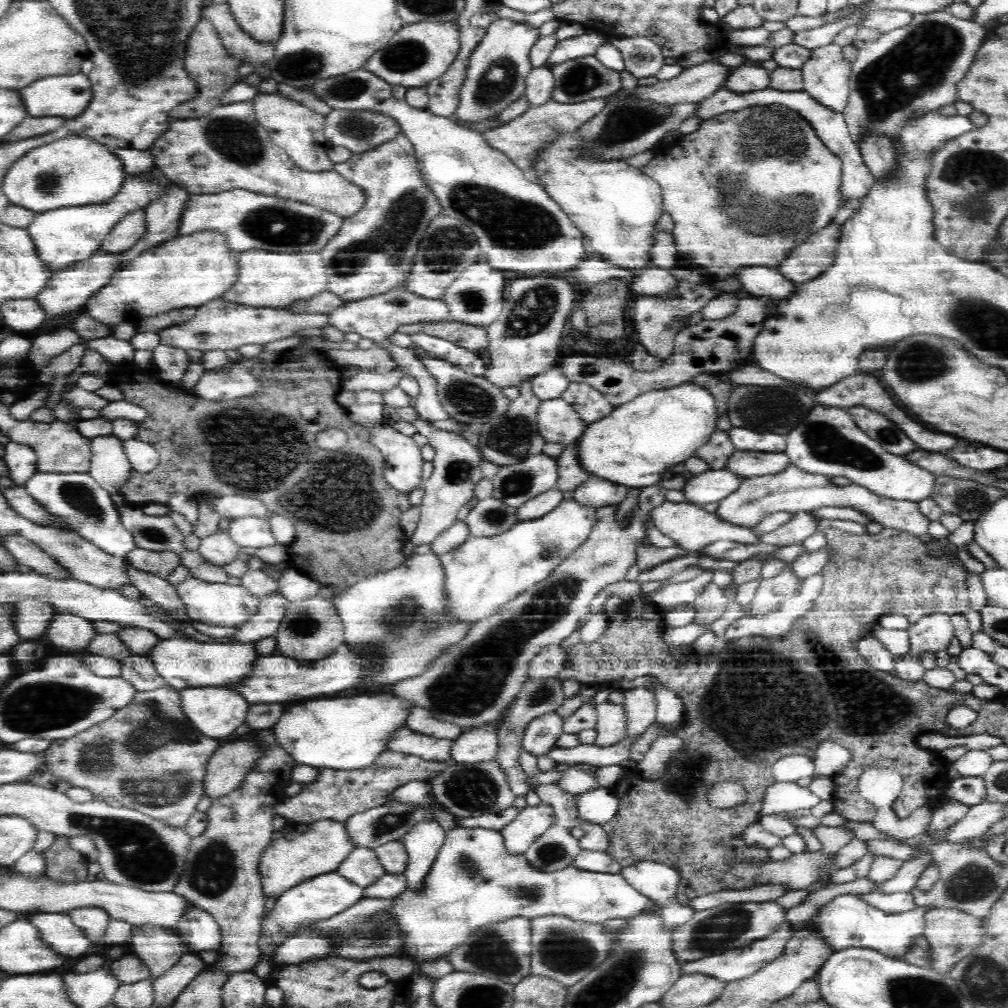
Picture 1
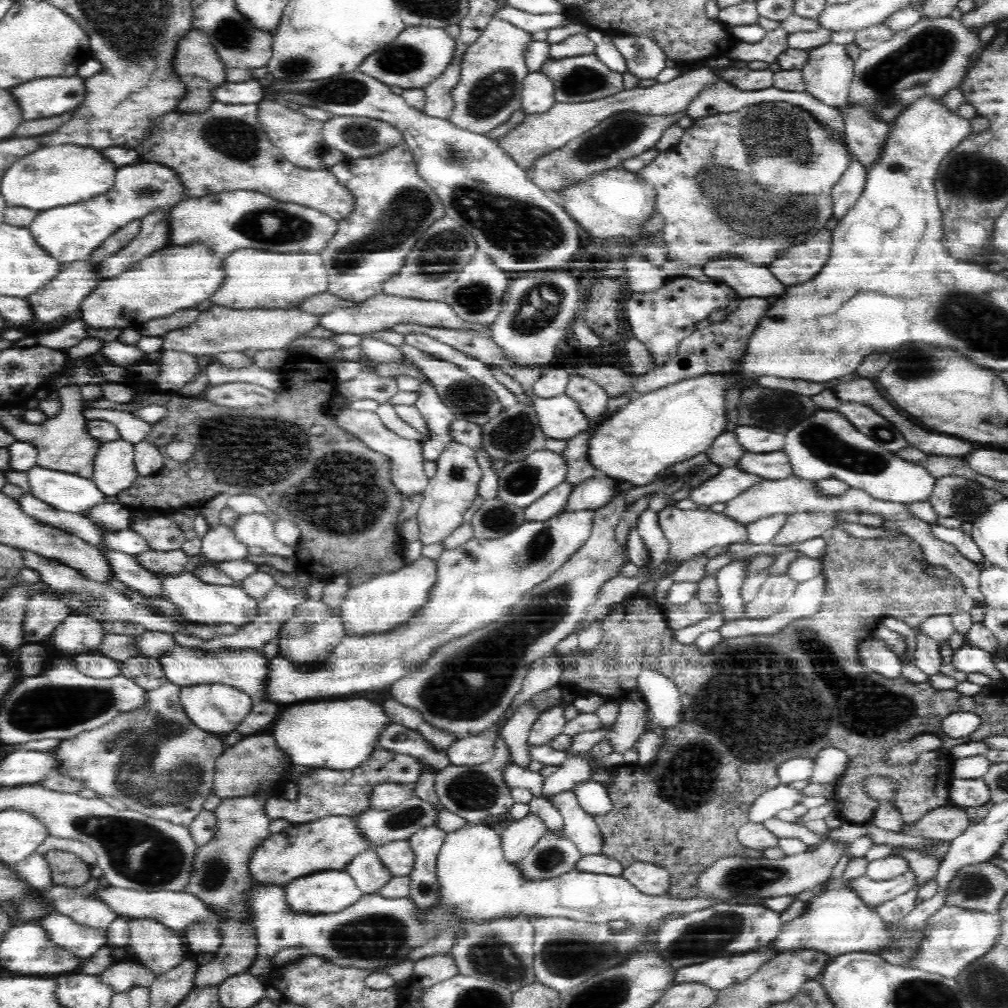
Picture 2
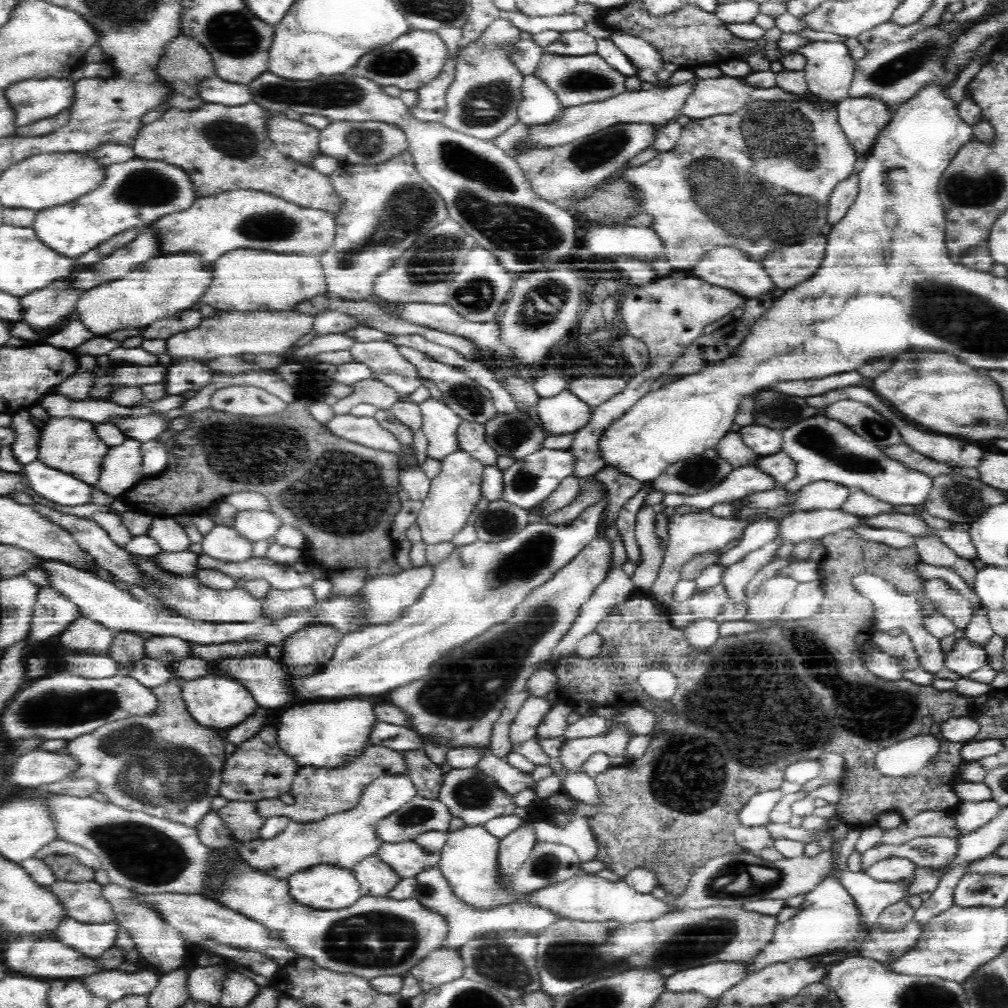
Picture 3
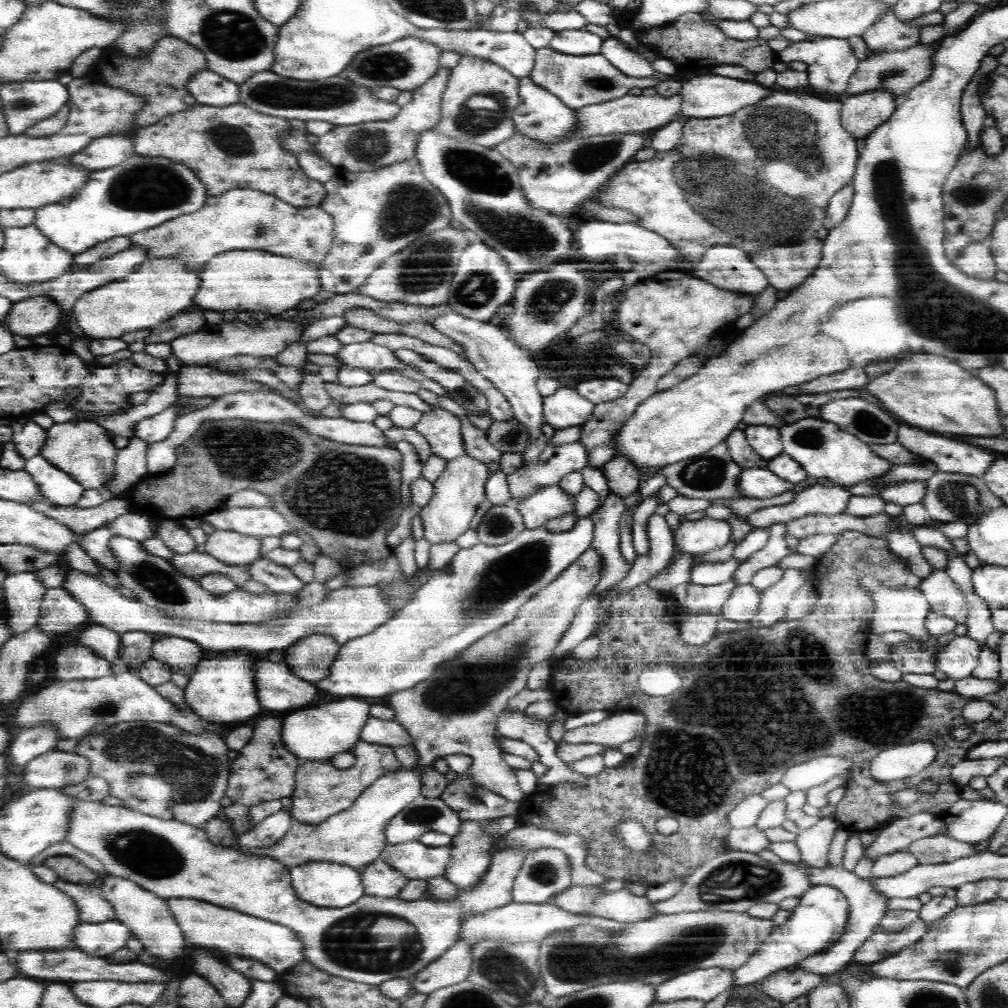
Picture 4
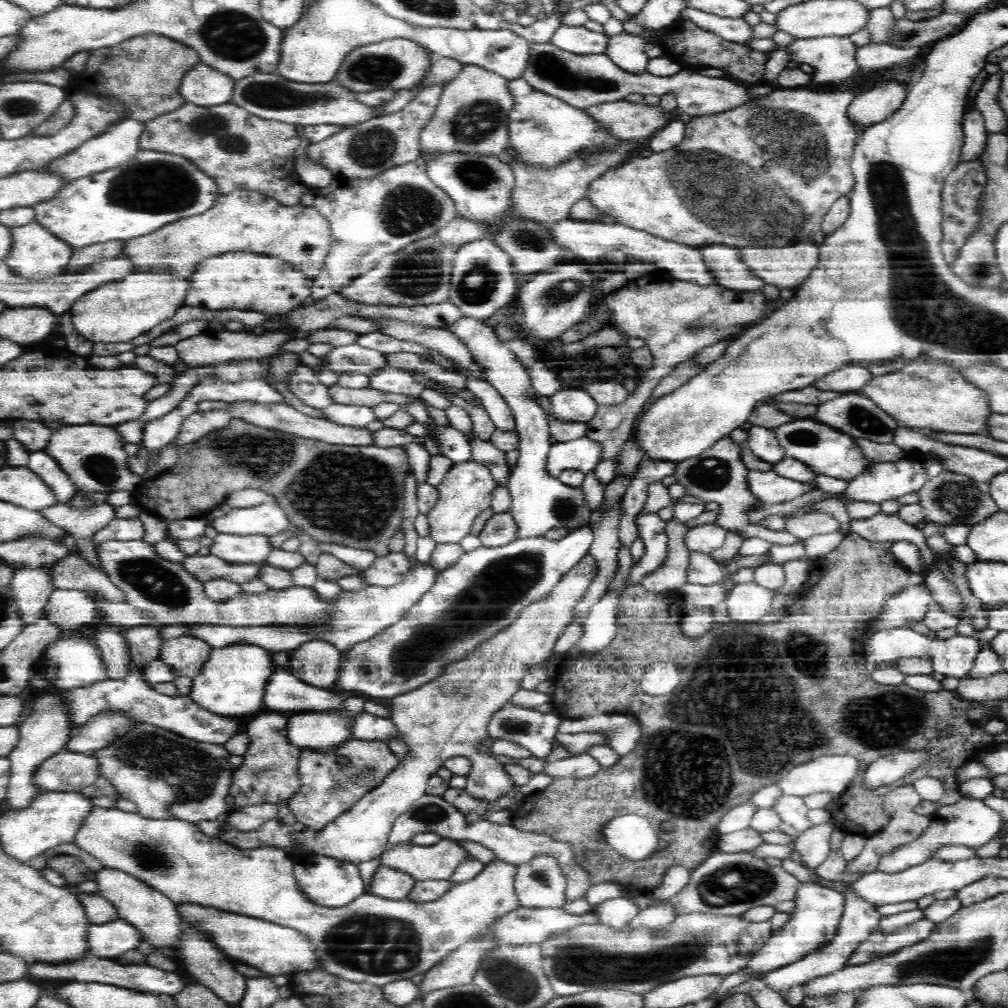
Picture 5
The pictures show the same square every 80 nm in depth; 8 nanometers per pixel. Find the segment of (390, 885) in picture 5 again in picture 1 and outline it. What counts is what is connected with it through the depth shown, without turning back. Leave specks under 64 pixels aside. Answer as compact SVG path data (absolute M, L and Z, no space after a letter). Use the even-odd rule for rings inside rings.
M356 848L335 871L363 889L373 886L374 882L387 874L379 864L375 851L370 848Z

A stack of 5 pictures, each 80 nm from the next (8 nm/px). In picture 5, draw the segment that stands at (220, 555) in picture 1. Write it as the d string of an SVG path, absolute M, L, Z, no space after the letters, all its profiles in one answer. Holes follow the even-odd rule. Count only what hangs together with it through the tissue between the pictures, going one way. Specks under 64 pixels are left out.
M220 532L213 541L209 548L210 554L226 560L227 563L262 563L273 549L266 535Z

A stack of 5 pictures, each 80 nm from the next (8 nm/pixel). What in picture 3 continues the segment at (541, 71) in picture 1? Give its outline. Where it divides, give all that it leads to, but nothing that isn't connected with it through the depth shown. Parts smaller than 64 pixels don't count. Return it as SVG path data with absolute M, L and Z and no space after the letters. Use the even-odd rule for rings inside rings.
M526 75L521 86L522 102L517 108L517 120L527 128L534 124L543 124L555 119L565 108L557 94L541 77Z

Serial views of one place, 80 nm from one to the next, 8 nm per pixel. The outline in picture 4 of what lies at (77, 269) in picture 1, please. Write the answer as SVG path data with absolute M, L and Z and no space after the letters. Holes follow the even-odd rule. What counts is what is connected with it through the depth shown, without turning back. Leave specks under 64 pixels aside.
M30 296L14 303L1 322L14 336L31 339L53 331L62 314L52 296Z

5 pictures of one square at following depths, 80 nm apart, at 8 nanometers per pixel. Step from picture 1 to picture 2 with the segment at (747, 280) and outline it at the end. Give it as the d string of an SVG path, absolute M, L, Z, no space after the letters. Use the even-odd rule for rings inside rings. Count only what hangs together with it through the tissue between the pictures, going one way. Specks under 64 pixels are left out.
M709 260L702 266L704 274L715 283L727 284L740 298L782 295L788 286L768 272L766 266L746 264L744 260Z

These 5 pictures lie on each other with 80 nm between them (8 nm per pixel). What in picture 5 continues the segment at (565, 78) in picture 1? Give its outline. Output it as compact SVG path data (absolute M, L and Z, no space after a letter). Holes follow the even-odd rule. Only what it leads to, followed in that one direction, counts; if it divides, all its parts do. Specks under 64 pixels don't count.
M551 40L529 43L529 49L528 64L521 77L534 88L583 110L594 105L623 100L632 92L659 97L673 94L677 98L678 113L689 114L691 117L726 112L752 101L748 99L750 85L746 86L726 77L708 77L684 69L672 76L654 76L648 71L642 74L631 73L614 64L605 52L576 54L554 45Z

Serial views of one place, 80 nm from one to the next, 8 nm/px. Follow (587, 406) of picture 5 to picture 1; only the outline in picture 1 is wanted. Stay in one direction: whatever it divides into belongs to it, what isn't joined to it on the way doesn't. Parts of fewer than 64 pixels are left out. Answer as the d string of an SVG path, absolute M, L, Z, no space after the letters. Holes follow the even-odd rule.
M562 398L542 400L537 411L539 434L547 443L570 445L582 437L588 423Z

